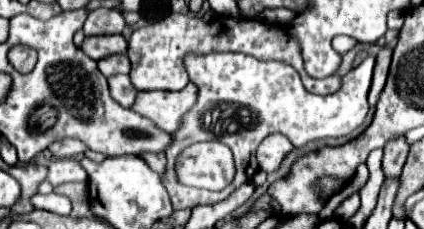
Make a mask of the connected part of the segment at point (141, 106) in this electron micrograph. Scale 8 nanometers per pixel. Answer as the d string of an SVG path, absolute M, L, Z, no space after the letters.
M188 83L182 91L140 91L132 111L152 119L160 129L174 133L182 125L182 117L194 107L198 99L198 87Z

